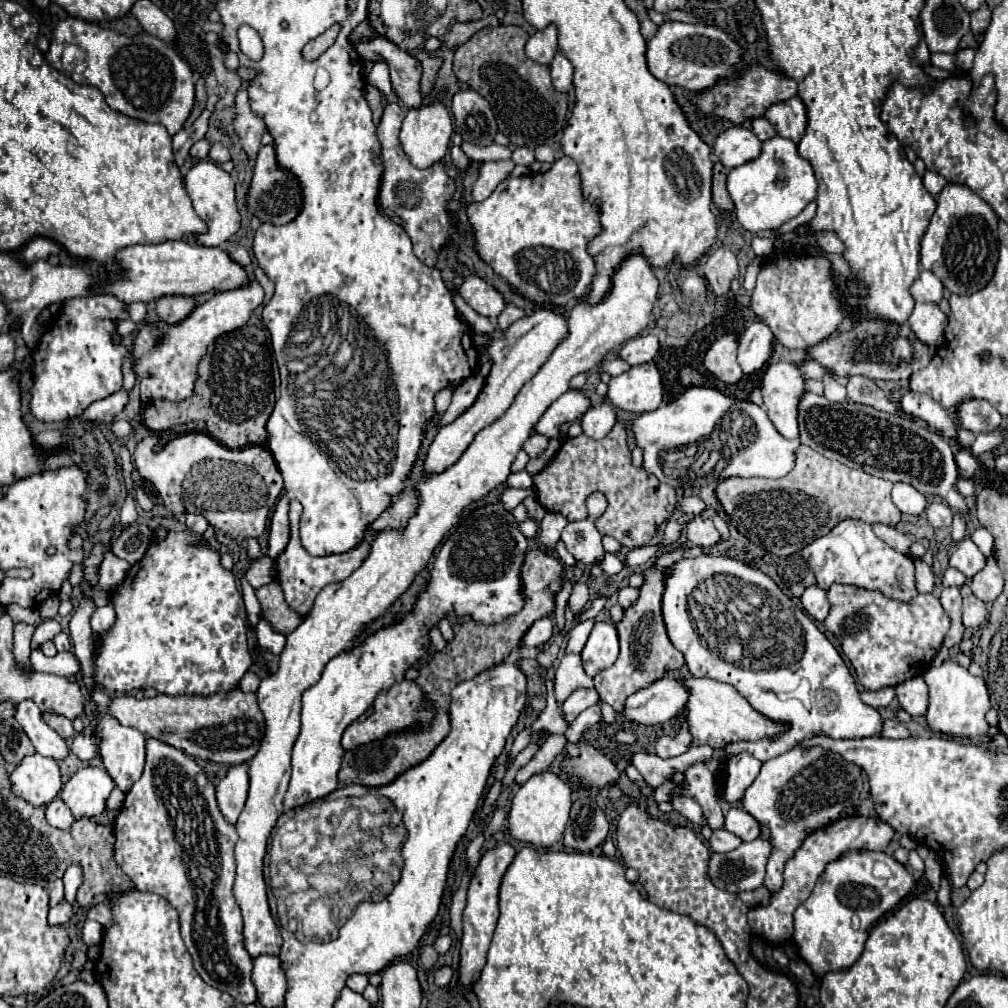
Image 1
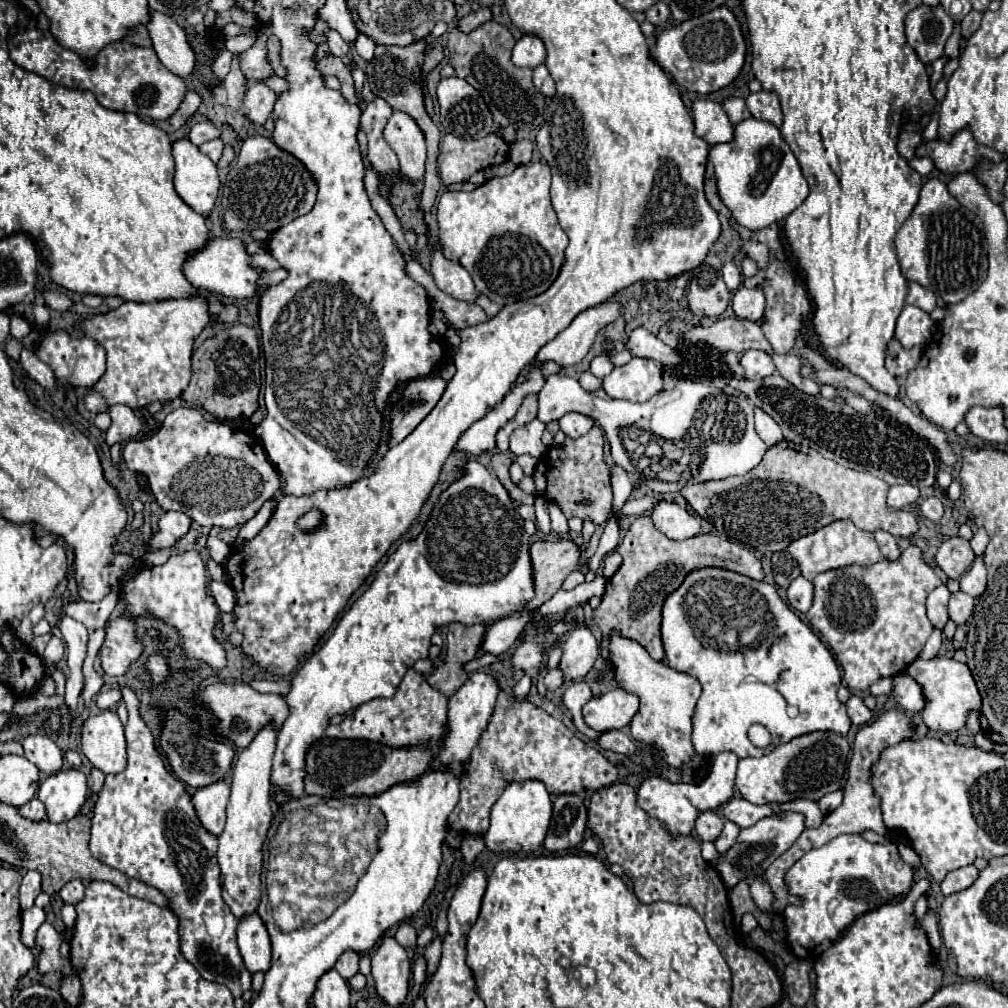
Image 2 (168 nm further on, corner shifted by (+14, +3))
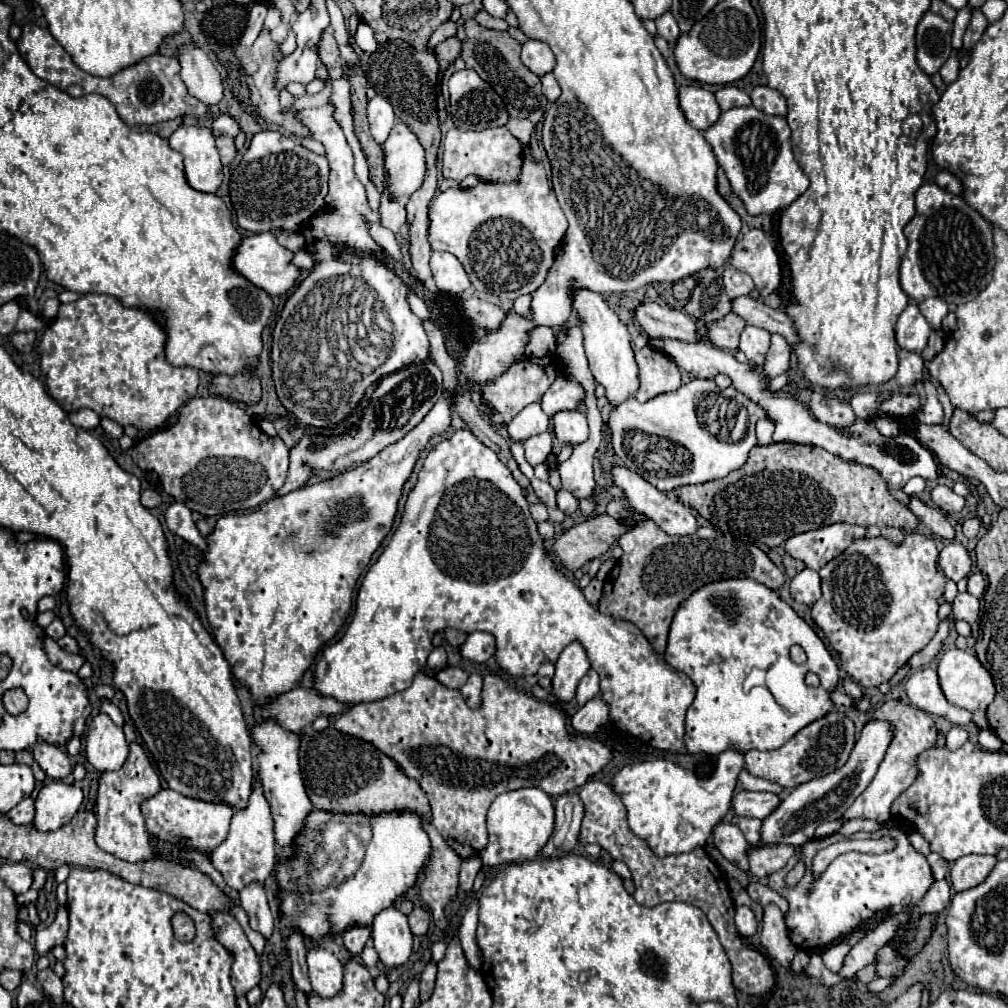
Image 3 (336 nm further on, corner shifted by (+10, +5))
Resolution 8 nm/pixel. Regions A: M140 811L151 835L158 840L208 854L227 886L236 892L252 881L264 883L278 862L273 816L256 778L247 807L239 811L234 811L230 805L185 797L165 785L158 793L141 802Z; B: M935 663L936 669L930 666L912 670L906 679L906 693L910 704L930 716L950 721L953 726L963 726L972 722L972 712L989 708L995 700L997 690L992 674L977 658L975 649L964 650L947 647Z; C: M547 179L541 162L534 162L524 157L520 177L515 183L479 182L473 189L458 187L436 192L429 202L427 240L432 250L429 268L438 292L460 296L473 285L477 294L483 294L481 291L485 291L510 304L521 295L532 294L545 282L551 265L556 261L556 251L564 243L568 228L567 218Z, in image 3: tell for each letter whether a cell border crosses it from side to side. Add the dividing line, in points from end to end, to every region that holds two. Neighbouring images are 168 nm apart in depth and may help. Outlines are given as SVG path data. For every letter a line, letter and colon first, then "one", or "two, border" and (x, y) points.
A: two, border (234, 811), (230, 818), (226, 837), (208, 854)
B: two, border (936, 669), (940, 688), (944, 696), (952, 704), (971, 712)
C: two, border (432, 250), (447, 250), (450, 252), (459, 261), (468, 280), (472, 284)

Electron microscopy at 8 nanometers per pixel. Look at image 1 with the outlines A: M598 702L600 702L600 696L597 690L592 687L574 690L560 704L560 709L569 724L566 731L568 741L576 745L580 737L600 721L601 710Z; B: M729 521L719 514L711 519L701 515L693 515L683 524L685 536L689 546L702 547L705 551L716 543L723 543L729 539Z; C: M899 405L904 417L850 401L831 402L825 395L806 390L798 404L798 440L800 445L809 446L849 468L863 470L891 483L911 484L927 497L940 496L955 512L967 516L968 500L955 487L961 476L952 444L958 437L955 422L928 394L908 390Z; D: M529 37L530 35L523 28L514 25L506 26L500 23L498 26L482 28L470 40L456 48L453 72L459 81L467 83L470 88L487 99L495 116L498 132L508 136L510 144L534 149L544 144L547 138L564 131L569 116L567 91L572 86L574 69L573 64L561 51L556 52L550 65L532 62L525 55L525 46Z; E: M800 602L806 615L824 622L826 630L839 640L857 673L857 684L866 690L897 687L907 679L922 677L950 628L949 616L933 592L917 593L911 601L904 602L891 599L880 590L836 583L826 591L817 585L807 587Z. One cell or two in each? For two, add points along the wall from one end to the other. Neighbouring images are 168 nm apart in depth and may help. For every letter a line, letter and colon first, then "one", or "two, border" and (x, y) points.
A: two, border (597, 704), (586, 707), (569, 724)
B: two, border (712, 518), (712, 524), (719, 533), (720, 542)
C: two, border (905, 416), (909, 415), (923, 421), (942, 437), (952, 442)
D: two, border (549, 65), (552, 85), (559, 91), (566, 93)
E: two, border (826, 590), (829, 608), (824, 621)

